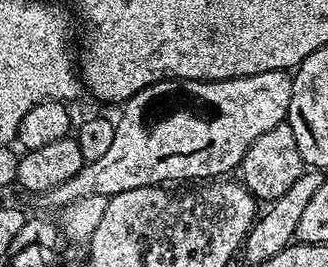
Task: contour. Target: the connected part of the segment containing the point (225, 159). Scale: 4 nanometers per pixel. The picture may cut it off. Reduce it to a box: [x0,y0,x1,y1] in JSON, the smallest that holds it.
[31,71,292,210]

